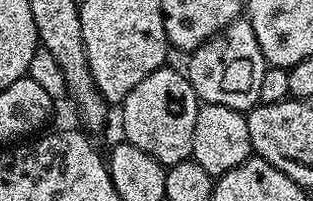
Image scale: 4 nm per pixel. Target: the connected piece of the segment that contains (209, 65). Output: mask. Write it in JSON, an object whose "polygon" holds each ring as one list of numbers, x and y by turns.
{"polygon":[[241,17,226,25,226,29,222,29,217,35,206,40,201,47,191,52,187,59,186,74,201,104,226,105,226,109,247,113,260,103,258,89,262,86,262,73,266,64,262,57,262,49,258,49,258,37,254,37,254,29,248,24,247,18]]}

